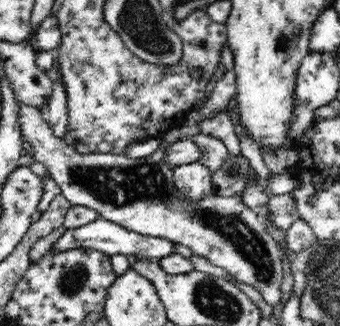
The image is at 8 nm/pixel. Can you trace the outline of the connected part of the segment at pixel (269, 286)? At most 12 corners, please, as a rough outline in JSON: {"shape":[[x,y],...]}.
{"shape":[[21,132],[69,203],[181,243],[269,305],[282,251],[241,196],[189,201],[164,153],[79,153]]}

